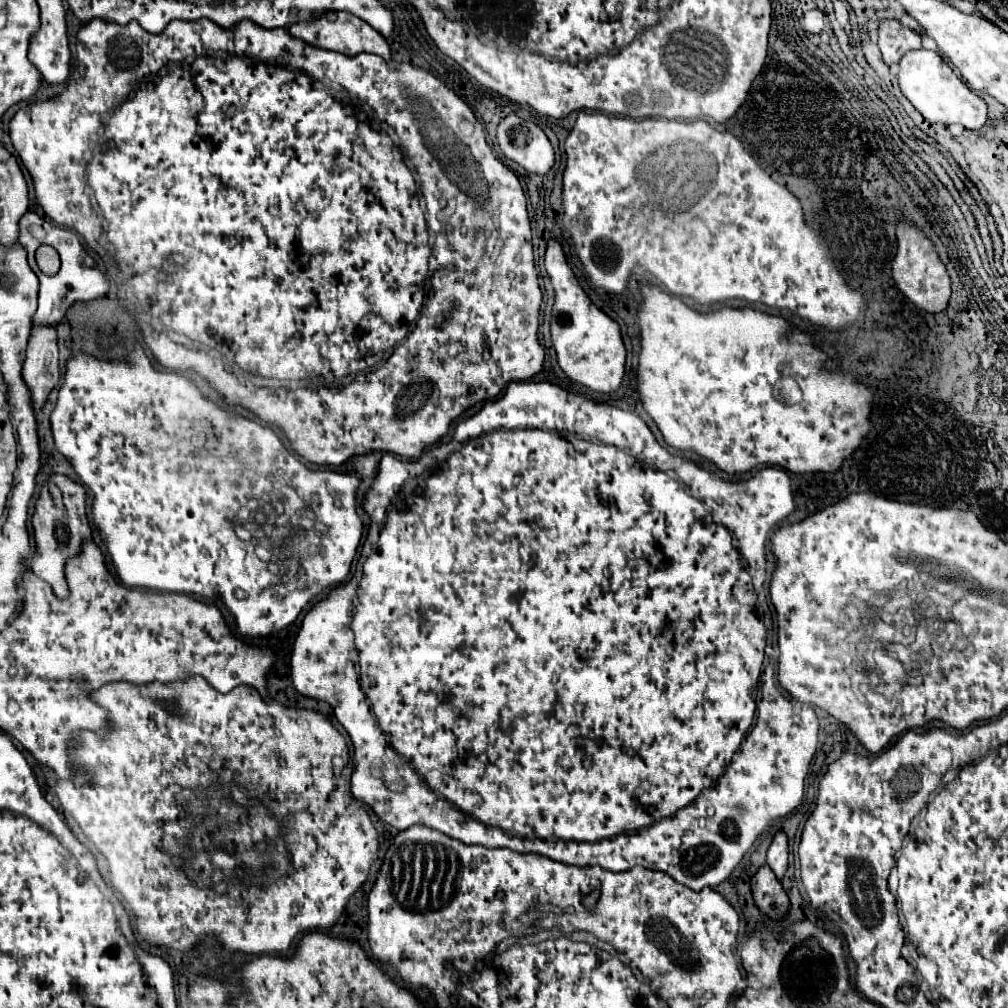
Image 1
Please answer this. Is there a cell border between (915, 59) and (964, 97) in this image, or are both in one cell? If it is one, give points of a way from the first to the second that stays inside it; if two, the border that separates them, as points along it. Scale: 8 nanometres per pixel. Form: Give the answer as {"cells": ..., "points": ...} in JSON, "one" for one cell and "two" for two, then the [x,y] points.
{"cells":"one","points":[[937,82]]}

